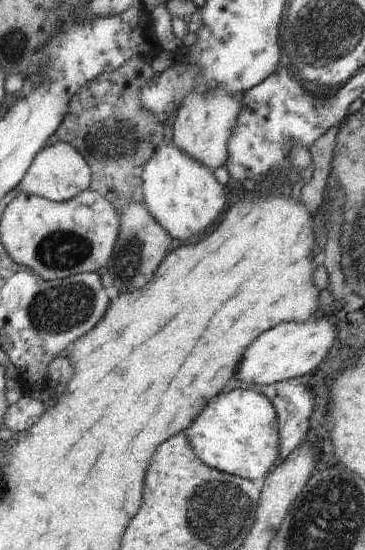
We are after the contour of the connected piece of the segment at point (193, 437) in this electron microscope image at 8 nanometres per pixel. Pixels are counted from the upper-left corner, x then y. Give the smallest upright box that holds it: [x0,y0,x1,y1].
[186,388,278,481]

